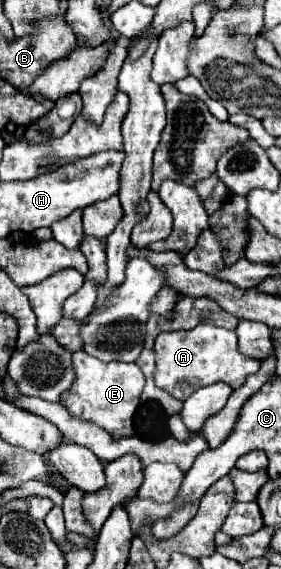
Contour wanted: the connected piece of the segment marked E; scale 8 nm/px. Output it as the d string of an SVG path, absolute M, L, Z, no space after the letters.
M85 350L73 354L75 364L75 384L63 394L61 404L75 416L83 416L83 420L91 420L107 428L107 432L115 432L115 436L131 436L133 430L133 416L139 406L139 394L145 386L145 376L137 364L125 362L101 362L89 356Z

